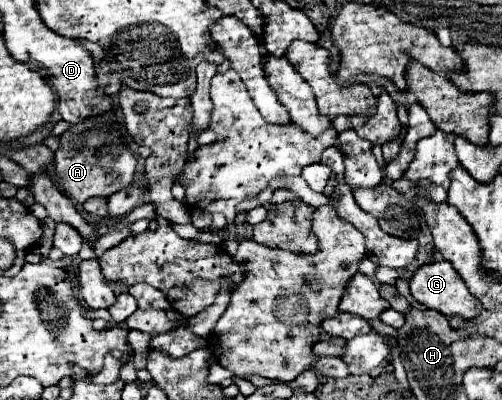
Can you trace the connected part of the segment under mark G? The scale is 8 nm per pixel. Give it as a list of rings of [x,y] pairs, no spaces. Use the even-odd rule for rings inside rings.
[[[447,260],[421,266],[411,278],[411,294],[417,302],[425,304],[431,310],[439,310],[445,316],[461,316],[463,320],[471,320],[481,312],[479,300],[467,290],[463,278],[457,274],[457,270]]]

